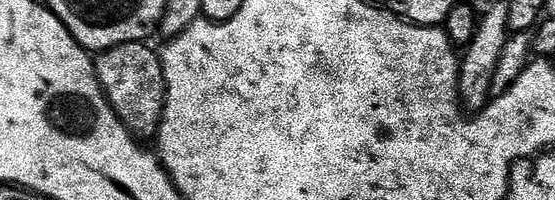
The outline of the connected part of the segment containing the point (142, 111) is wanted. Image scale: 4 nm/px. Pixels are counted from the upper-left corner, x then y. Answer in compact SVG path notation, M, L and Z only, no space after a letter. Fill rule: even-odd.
M140 41L124 43L101 50L94 61L94 72L98 75L101 92L106 92L115 115L127 125L123 126L139 138L153 138L157 134L166 103L166 76L162 74L162 58L148 46Z

